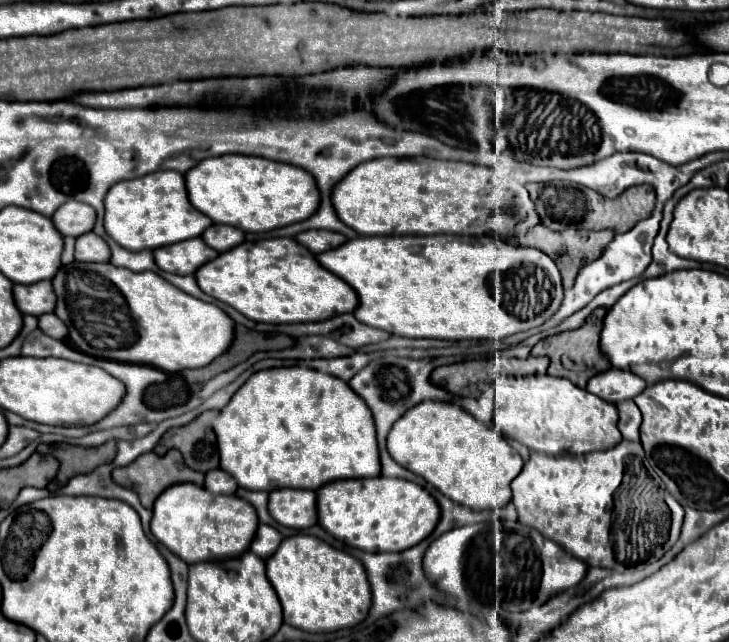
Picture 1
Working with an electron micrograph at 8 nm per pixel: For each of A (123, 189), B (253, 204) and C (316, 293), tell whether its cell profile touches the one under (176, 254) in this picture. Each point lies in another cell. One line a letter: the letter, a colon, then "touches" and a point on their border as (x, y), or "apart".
A: touches (177, 242)
B: apart
C: touches (206, 263)

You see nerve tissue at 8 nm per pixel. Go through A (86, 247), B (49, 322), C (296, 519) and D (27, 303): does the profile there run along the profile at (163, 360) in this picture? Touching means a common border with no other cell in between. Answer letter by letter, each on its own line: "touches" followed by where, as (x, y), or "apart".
A: touches (92, 261)
B: touches (63, 323)
C: apart
D: touches (54, 294)

